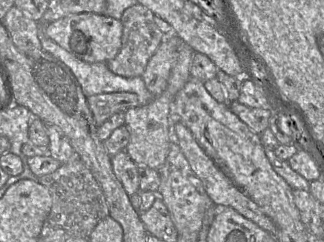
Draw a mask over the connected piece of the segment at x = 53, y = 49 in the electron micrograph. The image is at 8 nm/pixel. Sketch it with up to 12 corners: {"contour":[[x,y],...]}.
{"contour":[[39,22],[43,51],[63,62],[86,97],[131,92],[154,96],[141,76],[126,78],[103,62],[88,63],[59,46]]}

